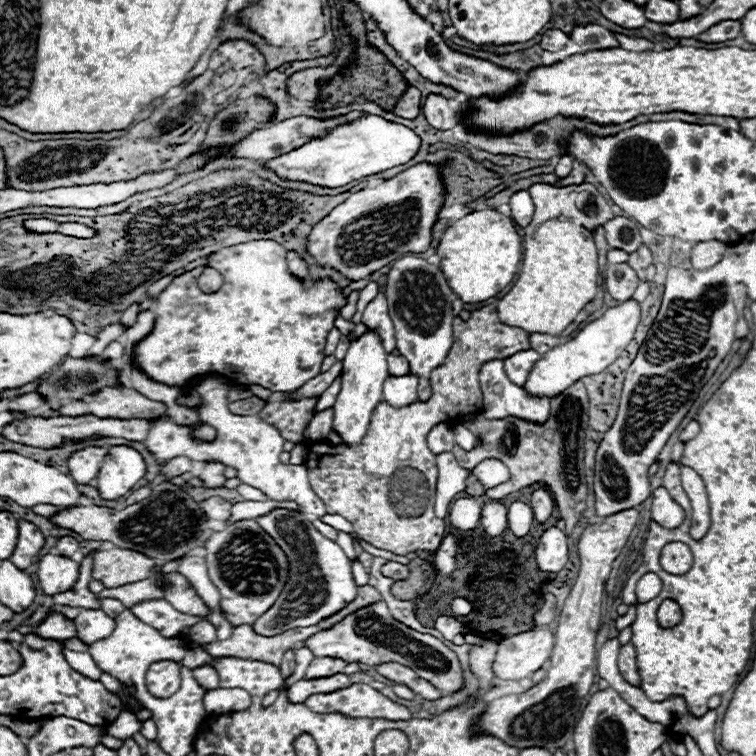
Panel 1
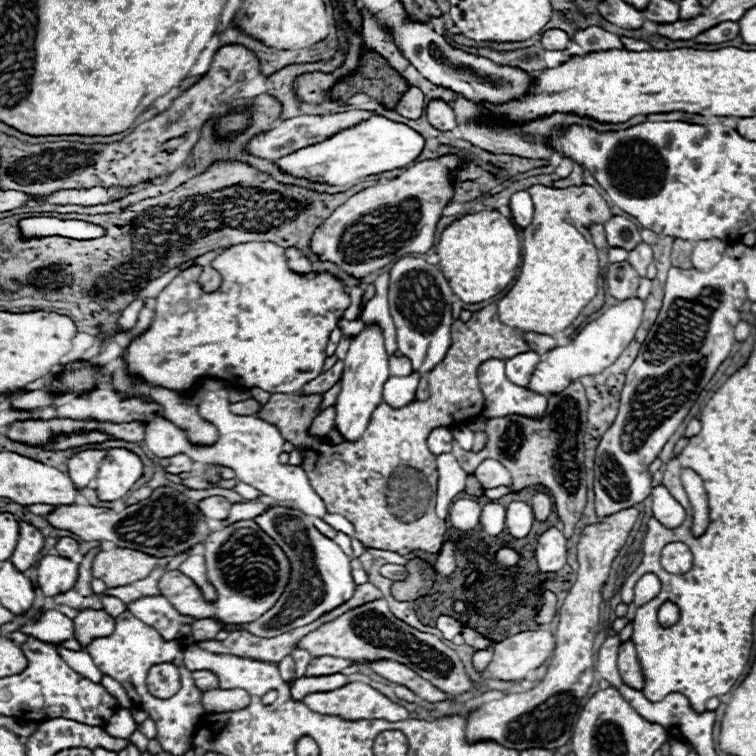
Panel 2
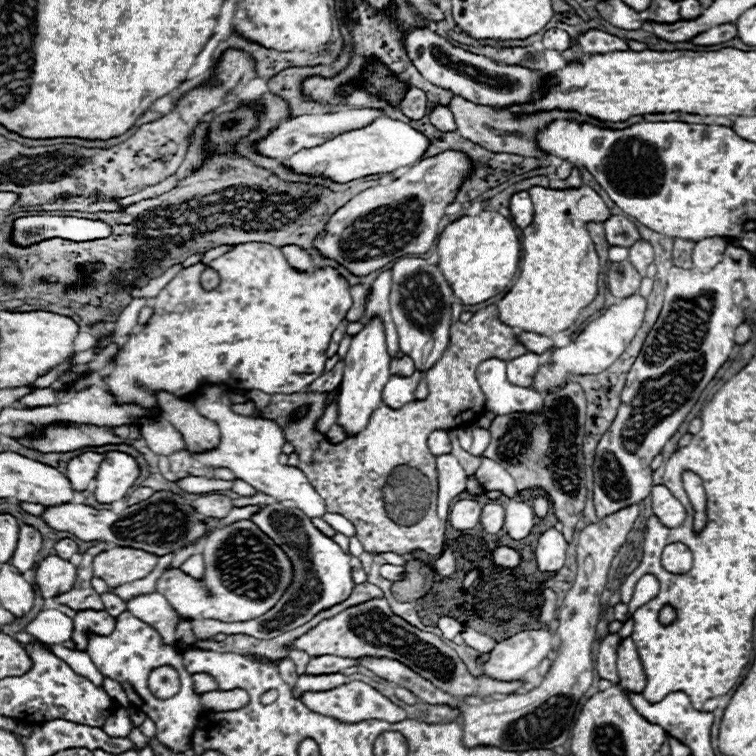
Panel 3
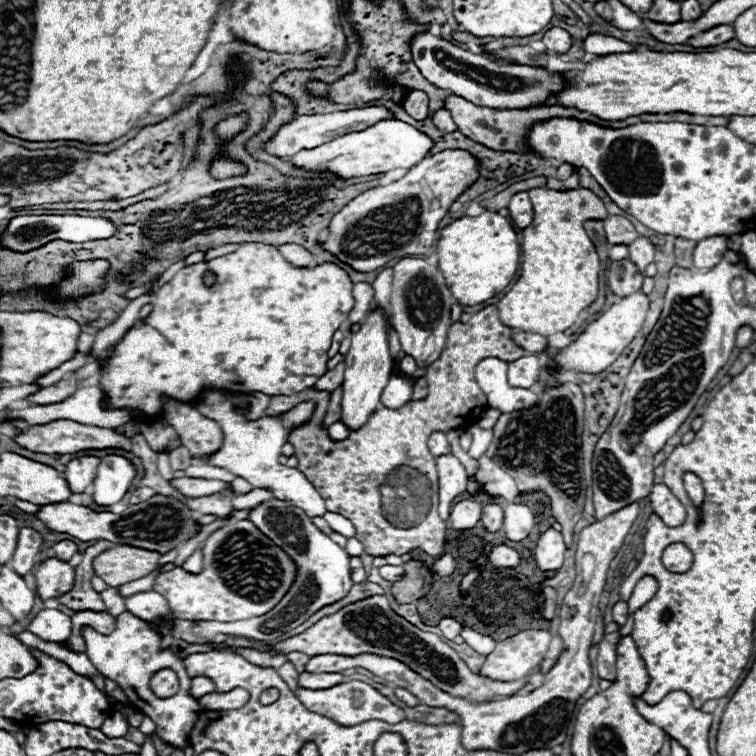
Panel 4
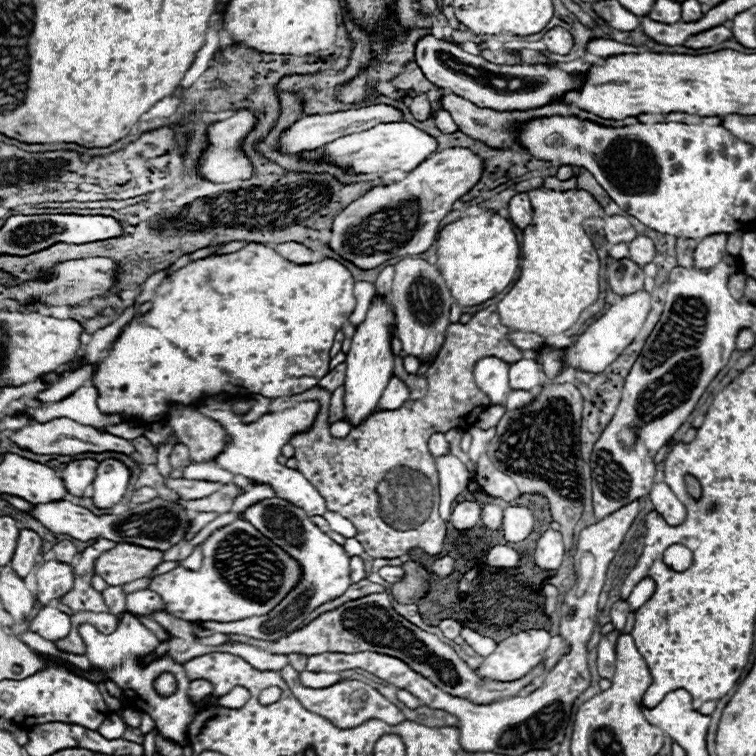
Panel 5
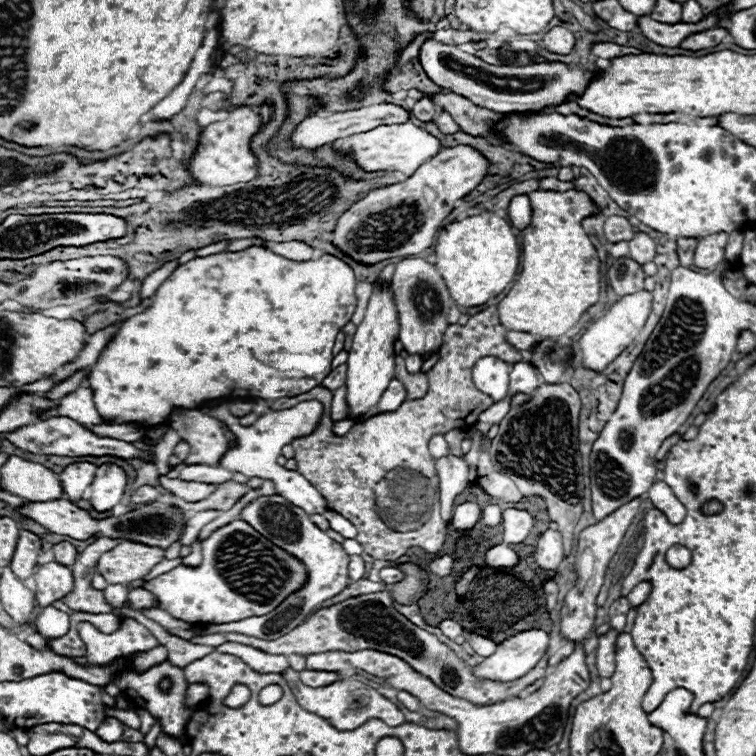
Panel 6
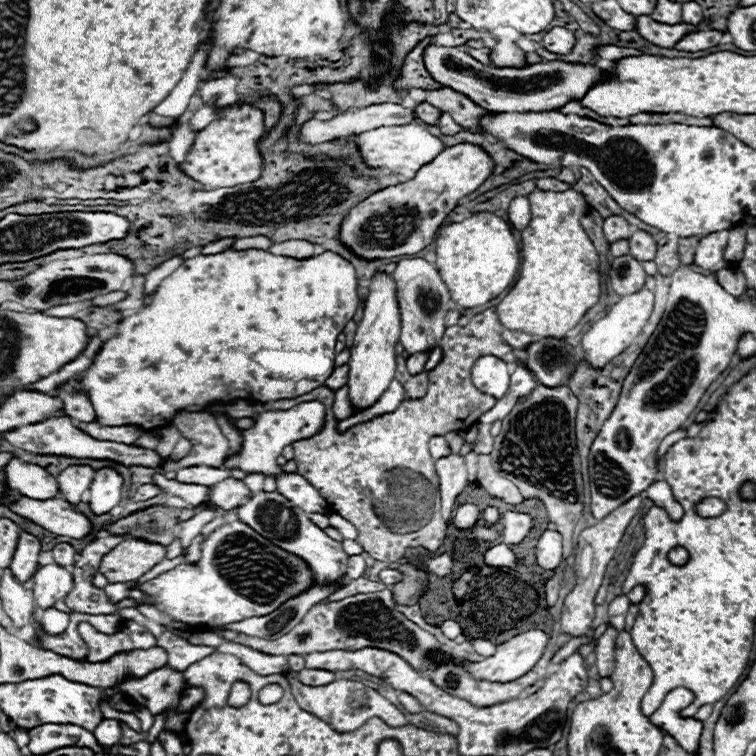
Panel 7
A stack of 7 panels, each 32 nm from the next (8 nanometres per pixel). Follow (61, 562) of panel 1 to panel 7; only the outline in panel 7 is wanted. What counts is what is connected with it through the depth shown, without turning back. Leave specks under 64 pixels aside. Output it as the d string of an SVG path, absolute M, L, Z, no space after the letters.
M58 564L40 566L34 574L34 600L38 608L50 608L72 590L72 574Z

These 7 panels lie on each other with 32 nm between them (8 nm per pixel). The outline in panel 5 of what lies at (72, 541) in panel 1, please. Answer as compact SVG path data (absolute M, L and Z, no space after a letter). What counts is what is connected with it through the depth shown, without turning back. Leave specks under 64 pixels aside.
M62 540L62 542L54 544L54 546L48 552L41 554L38 557L38 562L43 564L49 560L60 560L60 562L70 564L70 562L72 562L72 556L74 556L76 552L78 552L78 550L76 550L76 546L74 546L72 542Z

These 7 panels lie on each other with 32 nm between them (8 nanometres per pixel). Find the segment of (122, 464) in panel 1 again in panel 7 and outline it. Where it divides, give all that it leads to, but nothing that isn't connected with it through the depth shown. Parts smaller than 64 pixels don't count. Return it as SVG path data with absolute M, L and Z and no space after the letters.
M100 468L90 484L90 508L96 514L110 512L122 498L124 478L116 468Z

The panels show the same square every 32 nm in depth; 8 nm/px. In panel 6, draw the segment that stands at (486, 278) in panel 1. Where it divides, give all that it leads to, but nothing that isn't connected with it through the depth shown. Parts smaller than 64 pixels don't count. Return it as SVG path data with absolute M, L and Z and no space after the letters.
M482 212L444 226L436 240L436 258L436 268L454 302L458 306L480 306L504 292L504 288L514 280L520 266L520 246L508 220L494 212Z

